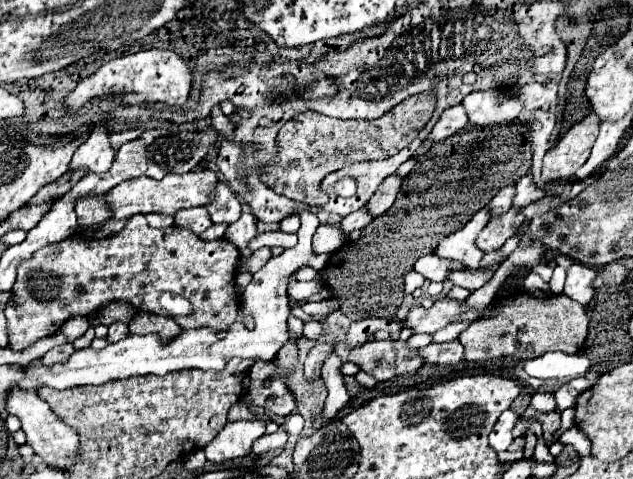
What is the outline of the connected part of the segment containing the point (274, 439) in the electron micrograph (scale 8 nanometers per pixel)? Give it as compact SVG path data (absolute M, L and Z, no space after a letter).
M279 426L277 432L273 434L263 434L261 438L257 438L257 442L251 446L251 454L263 454L275 448L283 448L287 442L287 432Z

